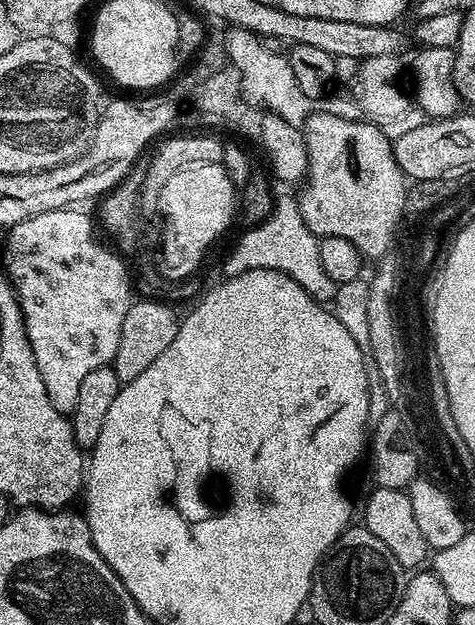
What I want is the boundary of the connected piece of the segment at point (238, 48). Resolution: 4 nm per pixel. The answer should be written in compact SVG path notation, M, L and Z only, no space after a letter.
M229 26L227 31L228 36L224 39L224 51L228 54L226 59L229 64L239 65L240 70L244 71L245 101L251 107L282 117L290 124L303 124L313 114L314 103L302 93L294 77L294 69L290 69L288 64L287 54L269 51L265 40L254 33L243 31L240 27Z

